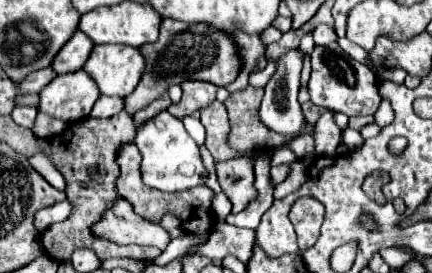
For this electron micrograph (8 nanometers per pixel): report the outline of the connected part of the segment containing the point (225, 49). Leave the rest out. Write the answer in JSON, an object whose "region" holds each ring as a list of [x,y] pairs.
{"region":[[[166,18],[160,24],[160,38],[152,44],[144,44],[140,52],[146,58],[142,80],[134,92],[124,98],[124,110],[130,116],[146,108],[158,96],[166,94],[172,84],[182,84],[184,80],[202,80],[214,86],[226,86],[234,82],[234,76],[238,74],[238,52],[234,52],[234,44],[230,44],[222,32],[214,32],[204,24],[186,24]]]}

